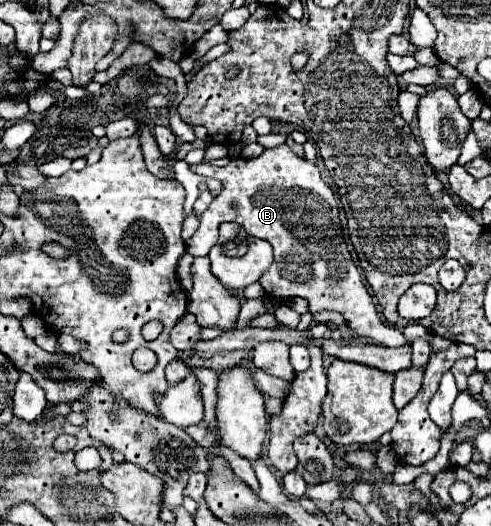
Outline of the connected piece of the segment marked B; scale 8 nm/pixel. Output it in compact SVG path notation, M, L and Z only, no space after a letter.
M283 144L263 150L257 158L231 160L223 168L211 164L193 164L189 168L195 174L217 178L223 184L221 194L201 214L199 230L185 242L189 254L205 256L217 242L219 224L239 222L251 236L263 238L273 246L275 262L259 282L275 300L301 296L309 300L311 312L335 310L343 314L345 320L347 300L373 300L347 250L337 198L313 162L297 158L291 148Z

